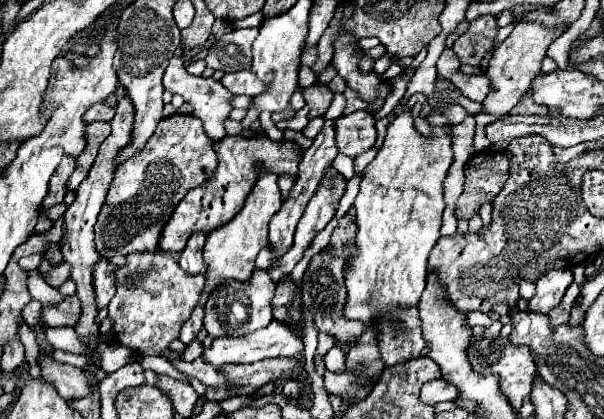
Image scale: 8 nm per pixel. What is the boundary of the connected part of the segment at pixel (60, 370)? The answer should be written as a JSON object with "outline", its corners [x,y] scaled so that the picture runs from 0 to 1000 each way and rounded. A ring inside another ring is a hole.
{"outline":[[[66,850],[63,864],[73,878],[73,893],[83,902],[83,912],[89,912],[103,950],[139,950],[152,940],[156,921],[149,916],[146,893],[136,878],[99,869],[86,850]]]}

